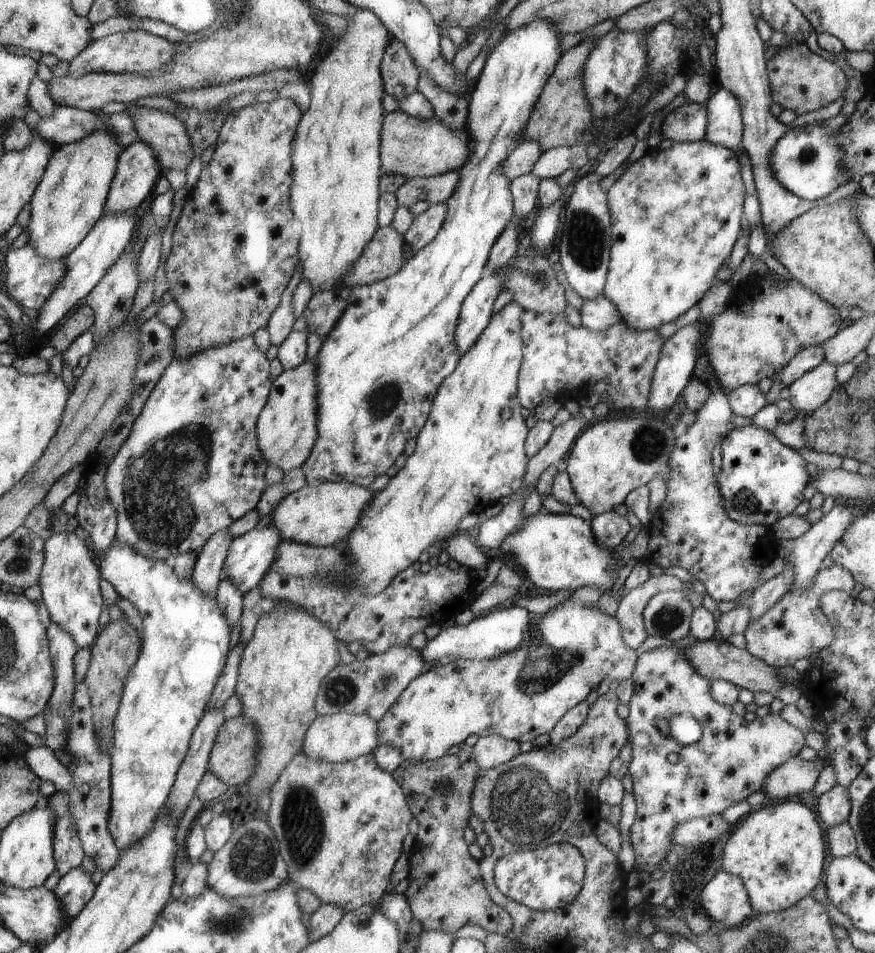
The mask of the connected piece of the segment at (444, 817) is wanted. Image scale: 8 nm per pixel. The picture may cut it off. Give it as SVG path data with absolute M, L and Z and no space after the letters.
M465 747L457 754L446 754L438 760L402 761L394 770L394 780L406 793L409 807L418 821L418 834L410 851L410 874L405 897L412 909L413 918L423 930L440 930L455 934L462 926L472 923L489 933L508 936L513 927L512 918L489 895L480 876L478 862L470 856L464 840L464 826L468 826L470 802L478 779L477 761L471 748Z

